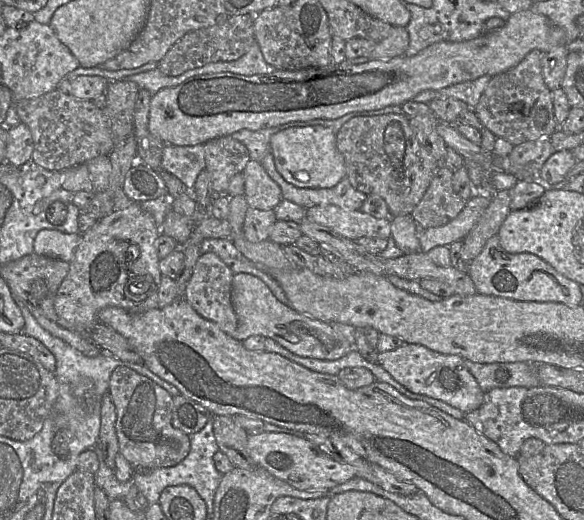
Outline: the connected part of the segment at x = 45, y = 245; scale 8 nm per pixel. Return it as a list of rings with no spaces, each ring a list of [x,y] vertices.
[[[42,229],[35,236],[34,253],[70,262],[74,257],[80,237],[80,233],[68,234],[58,230]]]

